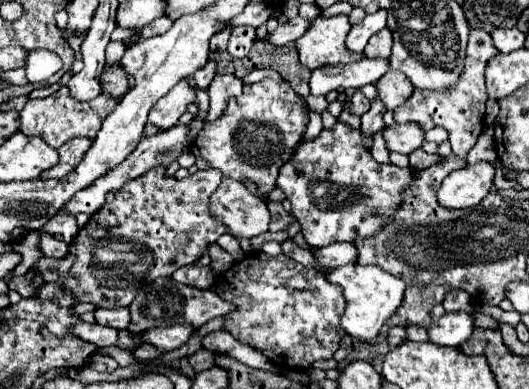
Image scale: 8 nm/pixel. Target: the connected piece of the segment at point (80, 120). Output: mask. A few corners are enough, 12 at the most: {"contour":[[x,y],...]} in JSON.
{"contour":[[62,85],[46,99],[28,99],[22,133],[60,147],[96,137],[118,105],[108,95],[76,101]]}

